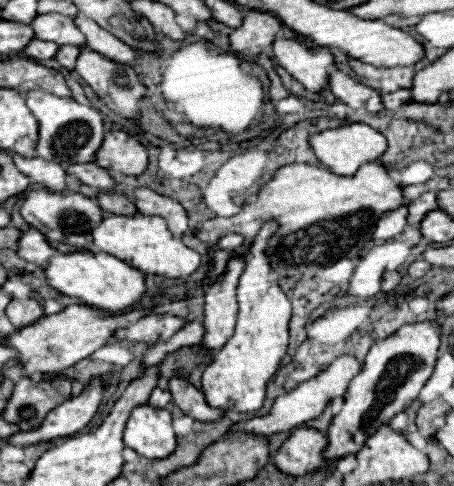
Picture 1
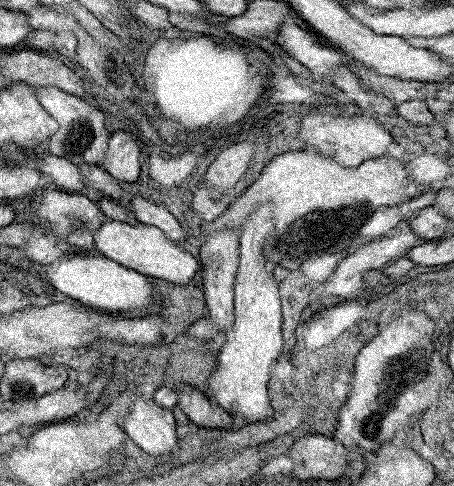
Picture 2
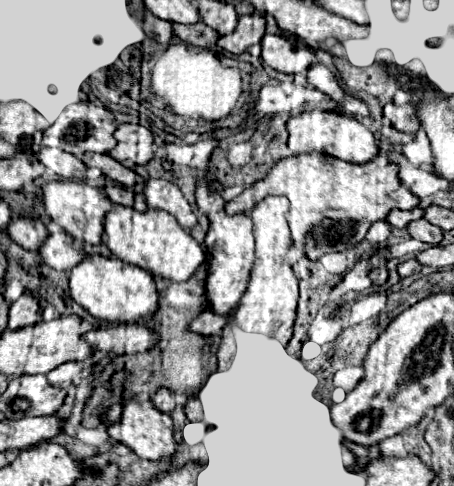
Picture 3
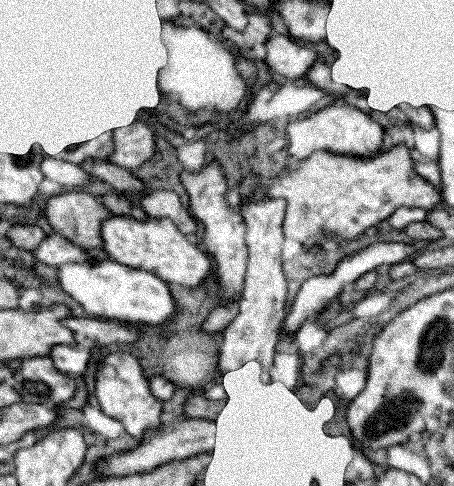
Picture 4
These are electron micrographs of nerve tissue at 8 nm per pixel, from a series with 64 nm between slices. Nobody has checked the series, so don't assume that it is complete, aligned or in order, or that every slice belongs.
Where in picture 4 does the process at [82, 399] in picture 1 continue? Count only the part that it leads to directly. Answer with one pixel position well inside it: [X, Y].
[27, 417]

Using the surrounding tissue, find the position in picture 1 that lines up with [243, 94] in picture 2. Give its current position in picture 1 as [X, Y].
[245, 103]

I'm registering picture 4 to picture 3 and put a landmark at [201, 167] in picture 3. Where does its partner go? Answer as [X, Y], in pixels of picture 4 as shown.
[194, 170]

